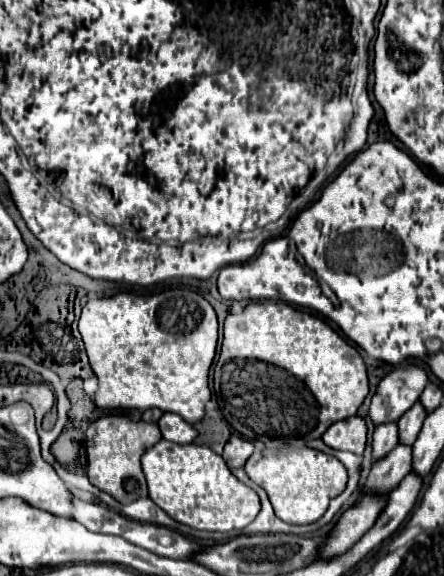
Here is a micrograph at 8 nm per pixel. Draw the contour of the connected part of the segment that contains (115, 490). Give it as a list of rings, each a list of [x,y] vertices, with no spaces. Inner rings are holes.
[[[105,415],[93,421],[85,433],[87,449],[87,477],[101,491],[115,497],[119,503],[131,503],[147,497],[147,483],[141,469],[141,455],[147,447],[161,441],[161,431],[155,423],[131,421],[123,415]]]

